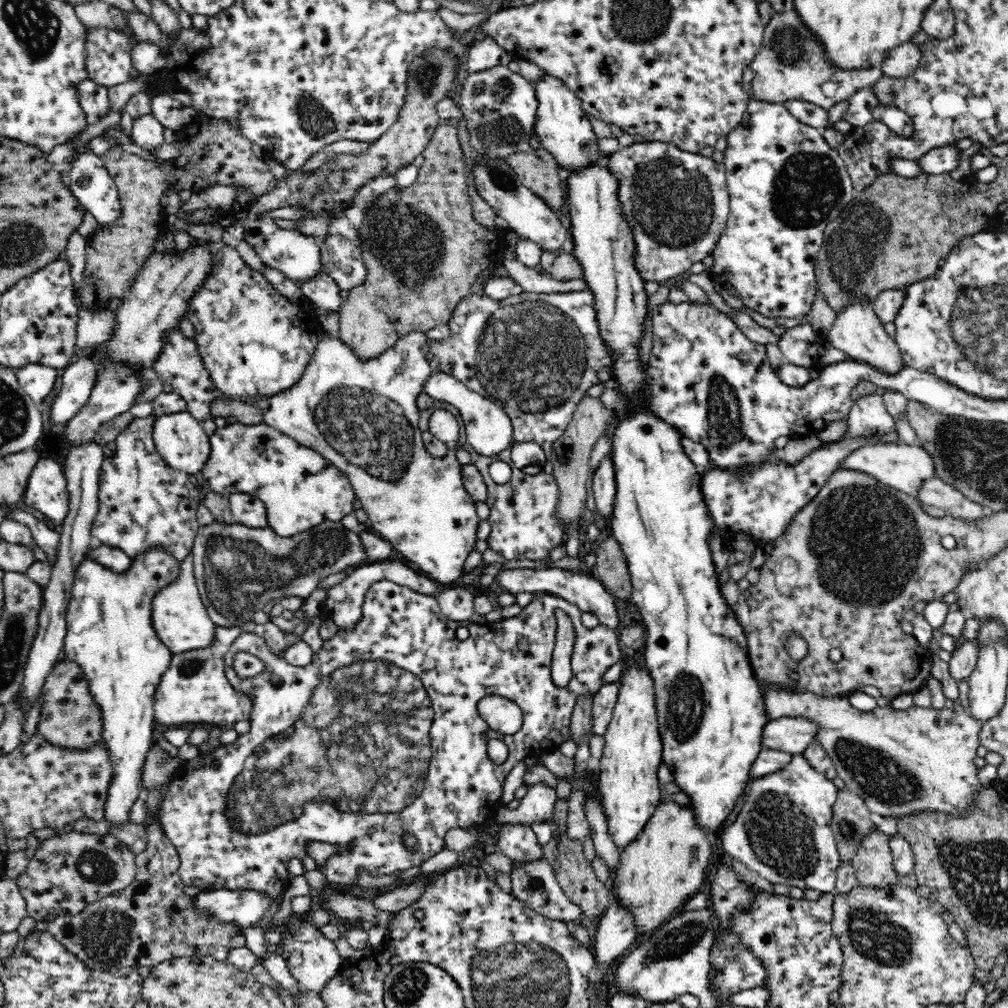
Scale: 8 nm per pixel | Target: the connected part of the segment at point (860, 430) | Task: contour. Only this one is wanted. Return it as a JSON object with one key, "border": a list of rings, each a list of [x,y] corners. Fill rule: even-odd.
{"border":[[[880,391],[854,400],[846,416],[847,432],[844,435],[884,435],[896,430],[895,418],[888,412]]]}

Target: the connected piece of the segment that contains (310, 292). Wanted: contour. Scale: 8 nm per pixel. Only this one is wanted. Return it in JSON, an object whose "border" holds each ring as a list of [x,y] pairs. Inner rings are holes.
{"border":[[[320,273],[314,278],[300,282],[300,291],[315,306],[330,312],[338,312],[341,306],[340,287],[328,274]]]}

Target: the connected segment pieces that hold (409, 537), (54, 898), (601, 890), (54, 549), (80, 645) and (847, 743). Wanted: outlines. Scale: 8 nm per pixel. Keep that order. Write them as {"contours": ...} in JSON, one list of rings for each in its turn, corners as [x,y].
{"contours":[[[[412,332],[378,358],[362,360],[339,337],[322,334],[298,384],[272,397],[257,397],[252,404],[264,413],[264,423],[319,452],[348,477],[356,497],[362,503],[361,508],[369,517],[368,529],[371,532],[392,544],[402,558],[419,572],[434,581],[448,584],[463,575],[464,562],[476,548],[476,530],[481,520],[476,512],[477,500],[472,498],[462,483],[462,464],[455,457],[459,450],[459,424],[451,412],[433,410],[428,418],[430,431],[446,443],[447,454],[434,457],[424,447],[419,427],[423,412],[418,409],[417,399],[425,390],[426,380],[435,373],[430,365],[431,356],[422,353],[422,346],[428,346],[428,342],[432,341],[425,333]]],[[[74,830],[60,835],[55,834],[42,842],[29,860],[26,871],[15,880],[27,906],[27,916],[36,921],[49,923],[58,915],[74,916],[87,904],[96,902],[116,891],[127,888],[136,879],[137,867],[135,854],[118,838],[111,834],[80,834]]],[[[558,800],[555,805],[553,816],[546,822],[557,824],[558,828],[553,833],[552,838],[543,846],[544,858],[551,864],[555,878],[560,887],[565,892],[572,904],[576,904],[583,912],[576,920],[575,924],[586,927],[590,936],[593,937],[593,930],[600,920],[604,910],[612,902],[612,890],[609,885],[598,880],[590,863],[586,861],[582,851],[582,840],[572,840],[566,835],[566,820],[569,806],[562,800]]],[[[20,508],[13,509],[7,517],[20,524],[25,524],[32,533],[34,544],[38,545],[47,555],[47,561],[53,566],[57,557],[60,536],[54,529],[48,527],[40,515],[32,514]]],[[[152,545],[145,553],[132,558],[130,573],[117,573],[98,564],[89,552],[76,568],[74,584],[72,584],[72,598],[67,610],[67,633],[62,657],[75,662],[84,671],[85,679],[94,702],[99,706],[102,715],[104,746],[108,746],[111,764],[113,764],[113,780],[108,790],[105,805],[107,830],[119,824],[126,824],[134,803],[138,800],[142,789],[142,768],[148,750],[154,745],[152,730],[154,730],[154,711],[156,686],[160,684],[162,676],[170,662],[173,652],[162,643],[156,635],[152,623],[152,598],[164,586],[174,582],[180,576],[181,562],[162,549],[162,545]]],[[[760,681],[760,691],[767,710],[768,720],[784,716],[808,717],[818,723],[817,741],[832,760],[837,777],[846,783],[845,789],[860,796],[870,813],[892,819],[900,819],[915,813],[932,811],[948,815],[970,815],[978,792],[983,790],[978,778],[979,768],[974,764],[980,745],[982,721],[972,717],[972,711],[961,705],[953,709],[920,707],[912,705],[908,710],[894,710],[891,706],[875,707],[863,712],[850,705],[847,697],[822,698],[811,692],[788,692],[777,686],[767,686]]]]}

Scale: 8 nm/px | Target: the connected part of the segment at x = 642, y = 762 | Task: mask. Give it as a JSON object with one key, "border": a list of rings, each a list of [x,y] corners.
{"border":[[[629,666],[617,681],[617,701],[604,735],[604,754],[596,762],[599,791],[612,840],[620,848],[628,846],[661,804],[658,769],[663,764],[663,741],[656,716],[654,679],[647,668]]]}

